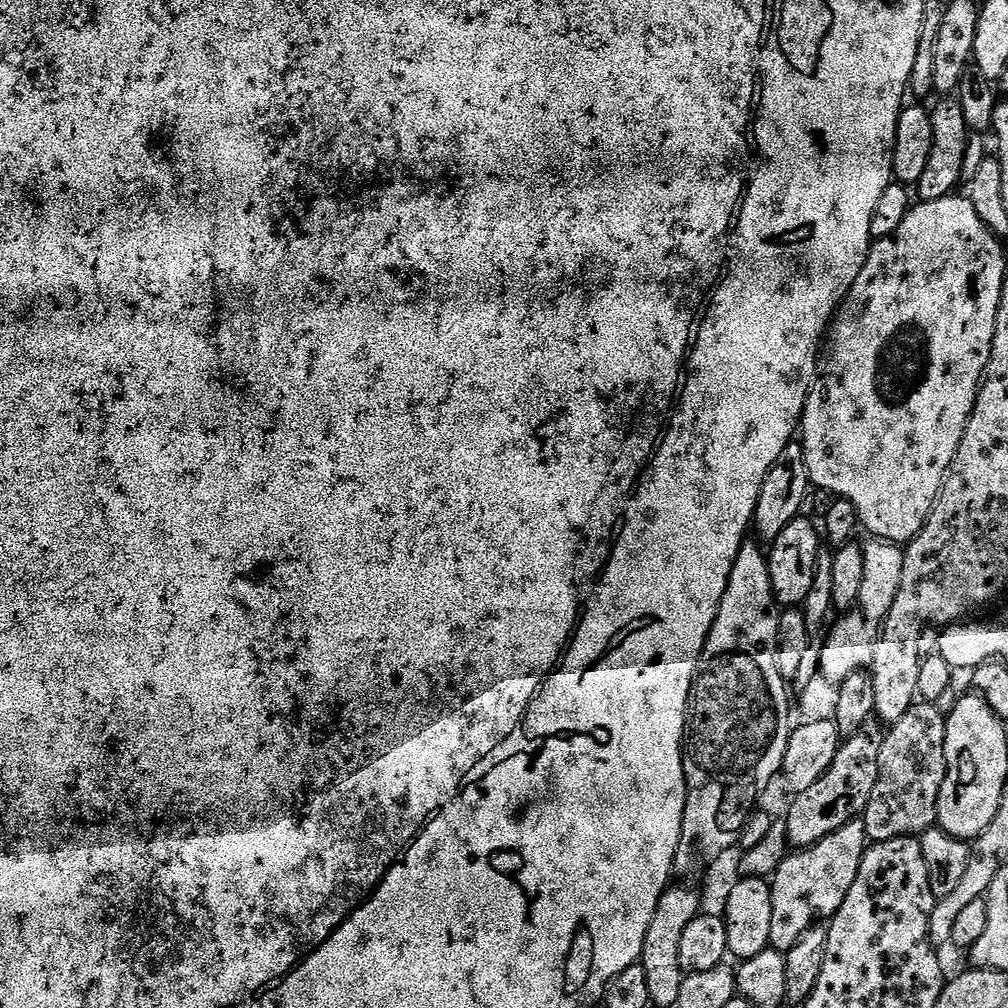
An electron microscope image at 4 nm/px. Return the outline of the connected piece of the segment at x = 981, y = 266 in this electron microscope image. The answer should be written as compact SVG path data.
M953 194L943 196L937 200L925 200L917 203L909 208L908 213L902 218L901 225L888 237L877 239L872 247L868 250L868 257L862 266L862 270L858 274L858 278L854 282L854 286L850 286L850 290L844 295L844 299L840 302L840 307L836 309L836 315L833 316L831 325L826 333L826 347L823 349L822 355L818 360L818 371L812 380L812 389L808 391L808 401L804 407L804 419L802 421L802 443L804 445L804 457L806 458L806 470L808 471L808 479L813 485L816 484L820 488L825 488L828 492L833 492L833 497L848 500L854 506L856 511L856 519L859 527L864 528L869 533L869 537L877 540L887 540L893 544L901 546L907 545L908 541L913 540L922 530L922 526L928 521L930 510L934 506L934 502L940 493L940 487L944 485L944 479L948 473L948 467L954 462L954 454L958 454L958 446L962 442L962 434L968 425L968 419L972 413L972 408L976 404L976 393L980 391L980 385L984 378L984 373L988 371L988 359L992 353L992 343L994 342L994 326L998 318L998 306L1000 305L1000 295L1002 294L1002 286L1006 283L1004 276L1004 252L1000 249L1001 241L995 232L984 225L982 218L978 218L978 210L974 210L971 199L964 194Z

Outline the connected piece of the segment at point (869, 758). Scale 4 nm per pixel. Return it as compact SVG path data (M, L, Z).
M875 719L868 720L866 726L858 730L858 734L847 737L841 743L826 774L822 774L822 778L818 778L818 782L814 782L810 790L799 793L792 800L786 819L788 843L793 849L799 850L817 844L850 821L863 817L870 802L870 794L874 794L874 782L878 782L878 754L882 754L884 734L885 729Z

